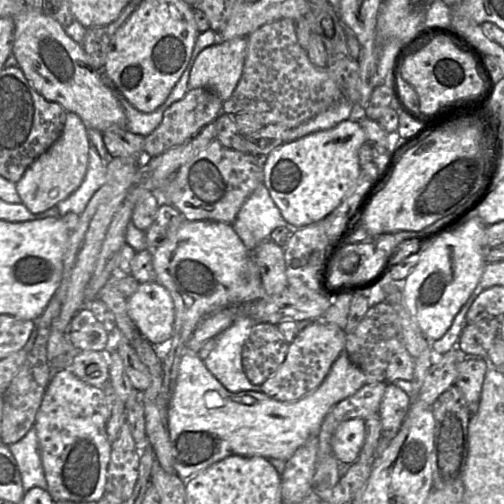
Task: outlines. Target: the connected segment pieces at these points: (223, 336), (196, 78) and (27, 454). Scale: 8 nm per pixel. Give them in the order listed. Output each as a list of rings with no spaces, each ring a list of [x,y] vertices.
[[[239,316],[230,327],[215,337],[215,347],[208,357],[203,360],[208,370],[231,392],[262,392],[261,385],[255,385],[249,381],[242,365],[242,348],[256,323],[257,322],[249,316]]]
[[[247,36],[205,47],[195,58],[188,89],[209,88],[224,102],[241,77],[247,50]]]
[[[32,426],[18,441],[8,445],[17,463],[25,492],[33,487],[47,489],[36,429]]]

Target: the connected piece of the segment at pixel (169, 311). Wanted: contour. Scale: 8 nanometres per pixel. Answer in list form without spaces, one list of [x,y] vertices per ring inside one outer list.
[[[157,281],[140,283],[136,292],[127,298],[127,308],[140,333],[152,345],[172,337],[174,302],[169,291]]]

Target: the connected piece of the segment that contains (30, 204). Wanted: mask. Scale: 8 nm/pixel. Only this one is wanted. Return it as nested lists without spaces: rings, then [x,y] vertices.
[[[67,112],[60,137],[33,161],[16,182],[16,190],[29,211],[44,212],[67,198],[81,185],[87,172],[89,147],[90,140],[84,122],[76,113]]]

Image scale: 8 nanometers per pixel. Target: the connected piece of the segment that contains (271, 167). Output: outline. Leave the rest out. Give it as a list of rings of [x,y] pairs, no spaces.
[[[344,120],[336,126],[286,142],[269,152],[264,159],[264,185],[291,228],[301,228],[321,221],[339,206],[360,174],[359,150],[367,141],[358,121]]]

